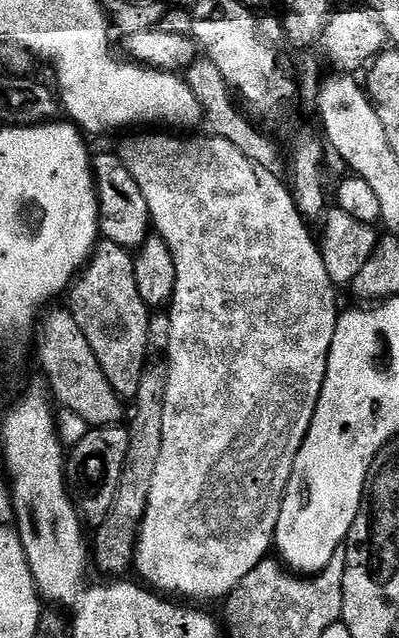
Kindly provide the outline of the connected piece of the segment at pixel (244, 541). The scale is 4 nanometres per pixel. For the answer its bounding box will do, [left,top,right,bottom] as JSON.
[117,132,341,600]

